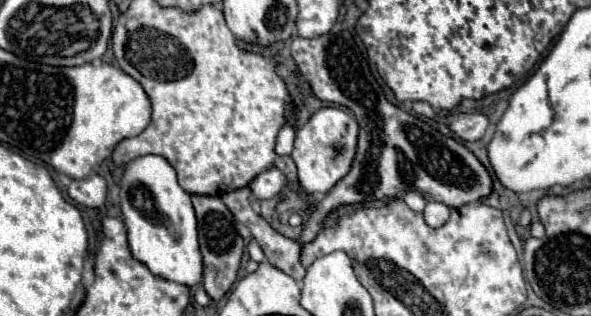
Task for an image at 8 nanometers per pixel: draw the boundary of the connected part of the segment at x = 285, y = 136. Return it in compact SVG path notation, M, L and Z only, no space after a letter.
M285 126L285 128L279 132L279 136L277 136L277 146L275 146L277 154L281 154L281 156L291 154L291 150L293 150L293 140L295 140L295 130L293 130L293 126Z

